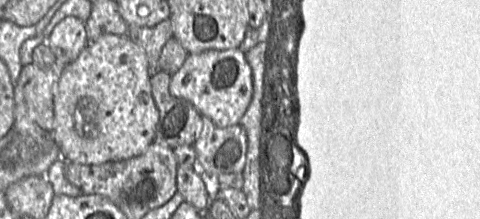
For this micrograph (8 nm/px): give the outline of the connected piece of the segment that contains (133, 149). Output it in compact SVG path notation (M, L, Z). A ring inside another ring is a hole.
M104 34L96 41L88 43L79 56L70 64L65 66L56 83L54 91L54 124L53 130L51 131L51 137L55 144L59 147L62 159L66 162L84 165L98 165L106 162L122 161L143 154L152 142L154 142L156 125L159 119L159 112L151 92L150 77L150 70L143 49L133 43L128 36Z

